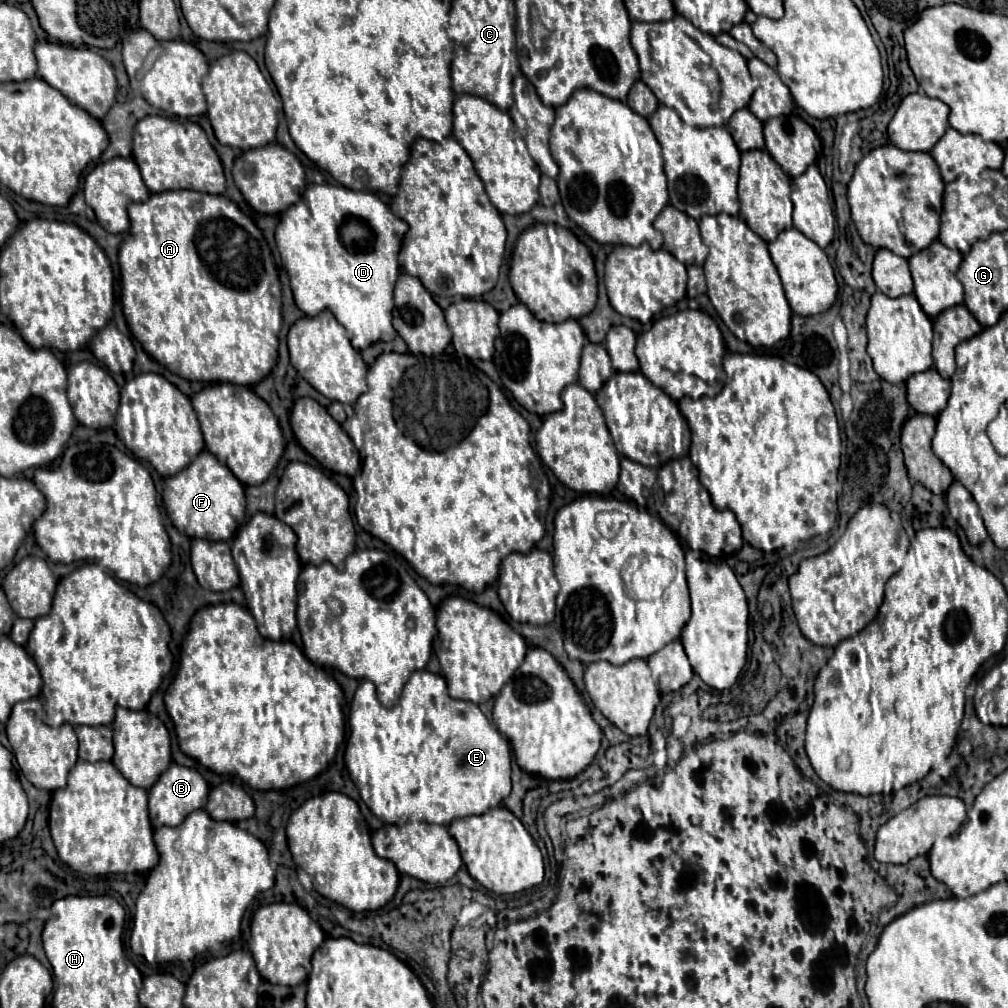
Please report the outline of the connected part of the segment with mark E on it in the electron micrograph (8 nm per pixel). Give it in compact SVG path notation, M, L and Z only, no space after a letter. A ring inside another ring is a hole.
M417 670L411 674L403 688L401 700L393 708L381 706L373 682L363 680L359 684L351 702L345 766L369 810L385 824L419 820L449 826L453 818L483 814L483 810L499 806L511 792L509 740L485 718L477 704L451 698L447 694L445 678L427 670Z

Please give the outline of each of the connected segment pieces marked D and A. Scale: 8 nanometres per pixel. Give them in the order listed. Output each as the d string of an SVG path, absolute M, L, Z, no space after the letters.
M309 184L301 200L281 214L275 232L297 306L307 316L329 308L351 334L355 350L377 340L393 340L393 286L399 276L397 252L405 232L407 224L375 194L337 184Z
M167 190L159 194L151 194L147 202L131 202L127 206L131 230L125 242L119 248L119 266L121 266L121 304L127 324L133 336L141 342L145 352L153 356L159 364L169 368L173 374L183 376L187 380L199 382L235 382L239 386L253 386L261 382L277 362L277 332L281 330L281 294L279 294L279 276L271 256L271 250L263 238L263 232L257 224L245 216L235 202L225 196L215 194L201 194L195 190Z

